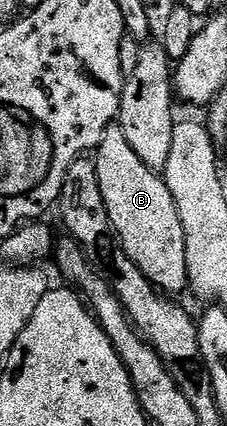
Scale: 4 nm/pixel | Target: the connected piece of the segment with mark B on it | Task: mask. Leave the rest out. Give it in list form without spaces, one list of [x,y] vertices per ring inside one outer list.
[[[112,126],[105,130],[99,147],[93,153],[97,166],[97,182],[101,182],[101,195],[105,198],[105,210],[109,210],[111,231],[129,258],[164,294],[187,292],[187,263],[185,262],[185,230],[181,218],[177,218],[177,202],[169,194],[169,186],[160,173],[151,172],[141,158],[137,158],[133,146],[125,134]]]

